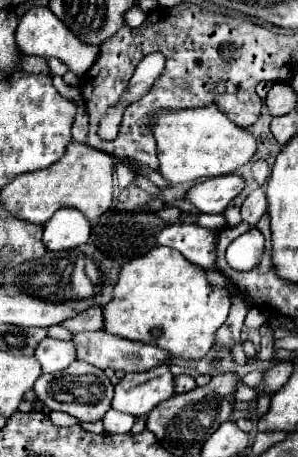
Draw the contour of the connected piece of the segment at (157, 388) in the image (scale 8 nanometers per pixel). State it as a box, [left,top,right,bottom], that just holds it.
[113,365,175,417]

